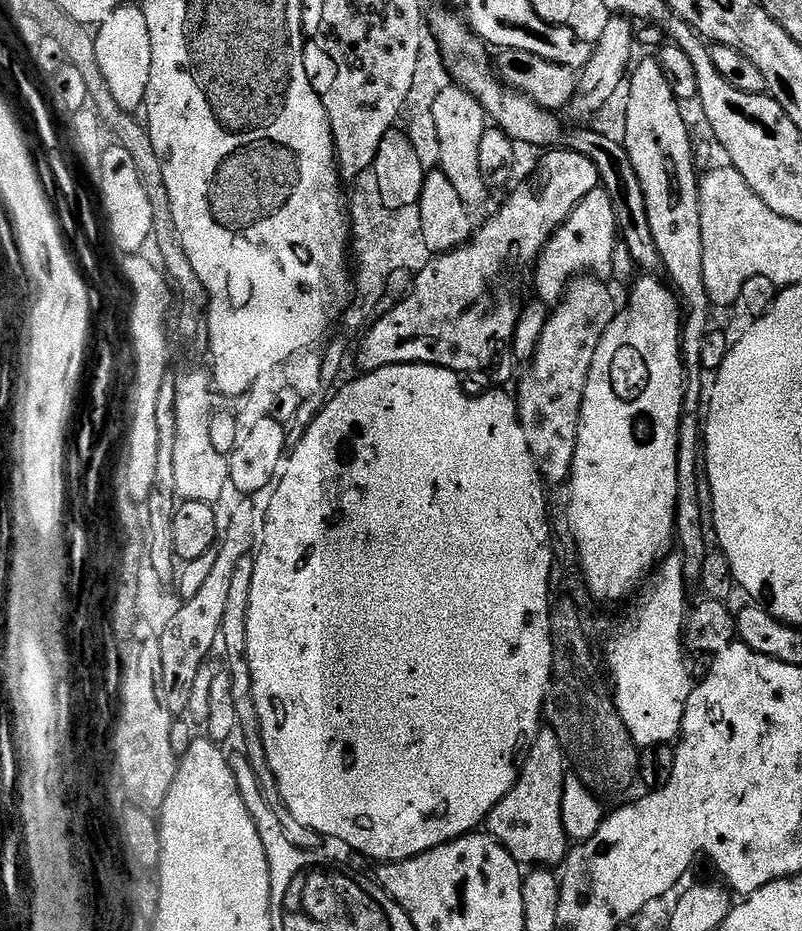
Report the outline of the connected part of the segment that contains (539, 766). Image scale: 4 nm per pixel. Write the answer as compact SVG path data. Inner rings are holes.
M534 746L526 753L520 777L508 791L506 798L494 806L486 828L490 835L505 848L521 866L563 865L568 859L570 841L562 822L562 794L566 775L566 757L559 746Z

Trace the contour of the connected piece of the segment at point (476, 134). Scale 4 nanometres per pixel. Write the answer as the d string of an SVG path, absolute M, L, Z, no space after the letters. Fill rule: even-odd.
M451 86L438 94L433 106L433 120L437 126L438 142L441 143L439 167L454 182L454 190L464 199L465 204L475 206L490 192L484 183L484 175L478 166L478 146L482 146L482 134L490 127L484 107L464 88Z

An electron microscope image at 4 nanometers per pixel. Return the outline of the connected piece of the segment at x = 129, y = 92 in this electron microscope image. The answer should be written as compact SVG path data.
M128 2L121 3L110 18L95 29L99 69L106 78L110 93L125 112L135 113L143 105L146 90L150 86L150 30L146 27L146 14L143 7L136 8Z

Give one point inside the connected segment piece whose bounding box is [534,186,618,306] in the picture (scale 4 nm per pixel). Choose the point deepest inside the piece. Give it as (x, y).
(585, 244)

